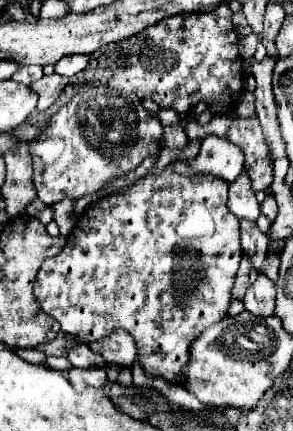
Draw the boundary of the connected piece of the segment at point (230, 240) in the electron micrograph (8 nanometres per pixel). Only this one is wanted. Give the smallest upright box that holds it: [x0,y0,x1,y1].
[34,165,242,385]

